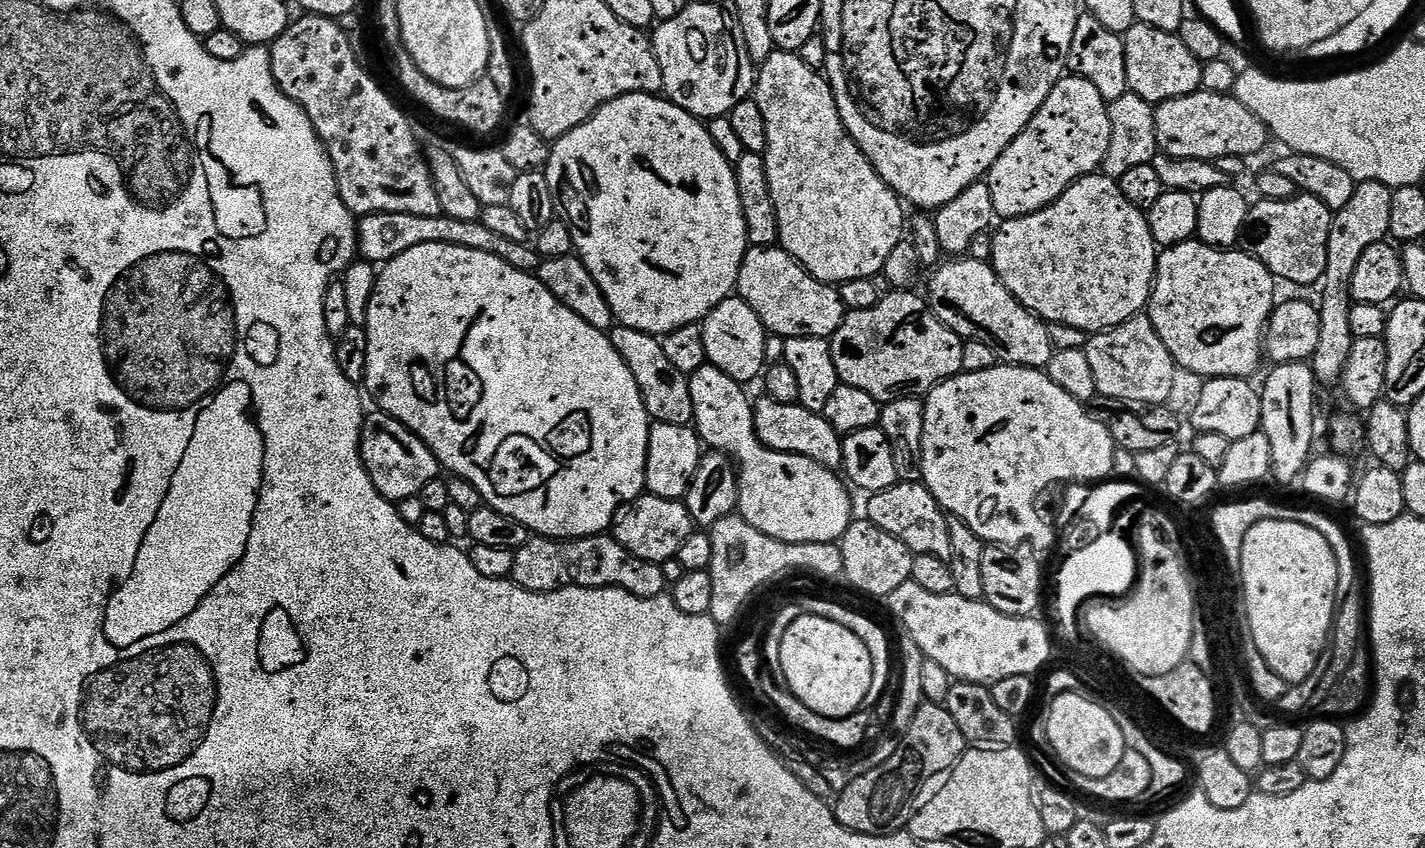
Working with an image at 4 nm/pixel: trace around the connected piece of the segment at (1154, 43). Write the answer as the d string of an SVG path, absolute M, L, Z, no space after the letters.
M1137 22L1123 37L1129 92L1138 94L1138 98L1155 106L1201 91L1204 64L1198 58L1194 58L1190 50L1186 50L1177 33L1163 32L1154 26Z

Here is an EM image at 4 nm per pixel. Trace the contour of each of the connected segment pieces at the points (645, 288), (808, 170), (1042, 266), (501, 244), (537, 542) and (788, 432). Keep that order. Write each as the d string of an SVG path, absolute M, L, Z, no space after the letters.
M631 92L614 98L609 104L603 104L586 123L570 130L562 139L551 145L546 175L552 197L558 201L562 218L570 226L578 257L601 288L617 325L663 338L682 326L700 324L723 300L727 300L736 292L740 267L750 245L746 234L746 222L742 218L742 202L738 198L735 167L724 157L722 150L714 146L714 138L710 138L707 127L671 100L651 92Z
M777 50L770 54L770 58L766 58L764 64L759 65L754 98L758 102L758 110L762 110L762 118L766 118L766 150L763 157L766 162L766 178L770 178L770 198L774 198L774 210L778 214L779 247L783 248L785 252L789 252L815 280L821 280L824 284L839 286L854 278L866 278L871 281L879 272L881 275L886 269L886 258L890 258L894 246L898 246L900 241L905 239L905 205L900 197L893 192L891 186L877 174L876 167L869 162L866 154L862 154L862 150L846 130L832 93L832 85L817 69L806 66L806 62L802 62L799 54Z
M1103 174L1083 176L1081 180L1075 180L1053 204L1047 204L1045 208L1029 216L1019 216L1013 220L1004 220L1001 225L1001 228L996 232L996 237L992 240L990 263L995 268L1000 281L1012 291L1017 300L1049 325L1065 324L1066 326L1074 326L1083 332L1095 334L1104 332L1108 328L1113 328L1130 318L1139 316L1147 309L1148 302L1152 298L1152 286L1156 279L1158 246L1150 234L1147 215L1139 212L1130 202L1126 202L1126 198L1122 194L1117 181L1111 180L1110 177Z
M371 212L368 216L359 217L356 226L356 247L359 255L372 264L383 266L388 261L398 258L398 254L406 254L406 250L414 250L414 246L423 244L449 244L470 250L482 250L486 254L494 254L502 258L502 262L523 272L535 273L542 261L540 253L531 243L510 242L510 238L502 238L491 230L486 230L486 226L479 220L458 222L458 218L450 218L443 214L419 216L393 212Z
M533 535L516 551L514 558L514 570L510 577L512 583L531 592L553 592L563 588L621 588L630 594L634 594L643 600L649 600L655 596L665 595L669 587L668 579L662 574L660 565L654 562L646 562L642 558L634 558L626 546L622 546L611 535L587 536L581 540L551 540L549 536Z
M761 395L761 400L754 404L752 417L756 437L772 452L789 452L810 458L824 468L839 469L844 463L842 458L841 433L830 426L824 415L806 410L801 404L783 405L768 395Z

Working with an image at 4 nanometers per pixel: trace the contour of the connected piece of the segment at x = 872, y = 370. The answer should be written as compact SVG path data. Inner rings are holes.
M892 290L881 295L880 301L870 306L870 310L854 310L845 315L838 330L830 338L834 370L840 375L842 384L866 390L870 398L885 405L891 400L901 400L907 396L927 397L928 393L937 388L942 381L958 376L964 371L962 366L964 340L932 313L923 295L915 296L916 294L912 290Z

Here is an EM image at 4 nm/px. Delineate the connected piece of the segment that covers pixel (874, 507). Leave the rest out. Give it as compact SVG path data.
M898 482L894 486L890 486L890 490L871 493L867 500L866 519L871 524L886 530L886 534L894 534L894 538L898 538L898 542L905 544L917 556L934 554L934 558L951 560L948 516L925 484L922 482L918 484Z

